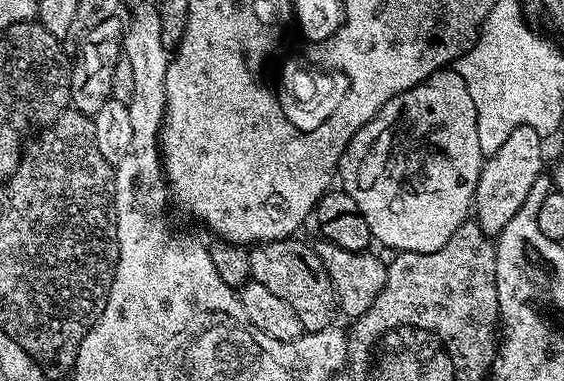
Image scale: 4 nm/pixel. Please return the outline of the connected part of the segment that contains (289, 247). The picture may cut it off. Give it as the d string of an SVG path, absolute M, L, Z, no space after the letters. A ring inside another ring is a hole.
M291 236L255 245L250 250L250 276L253 281L264 284L268 292L280 296L280 300L300 316L303 331L323 330L335 325L334 314L339 313L338 298L317 249L298 240Z

